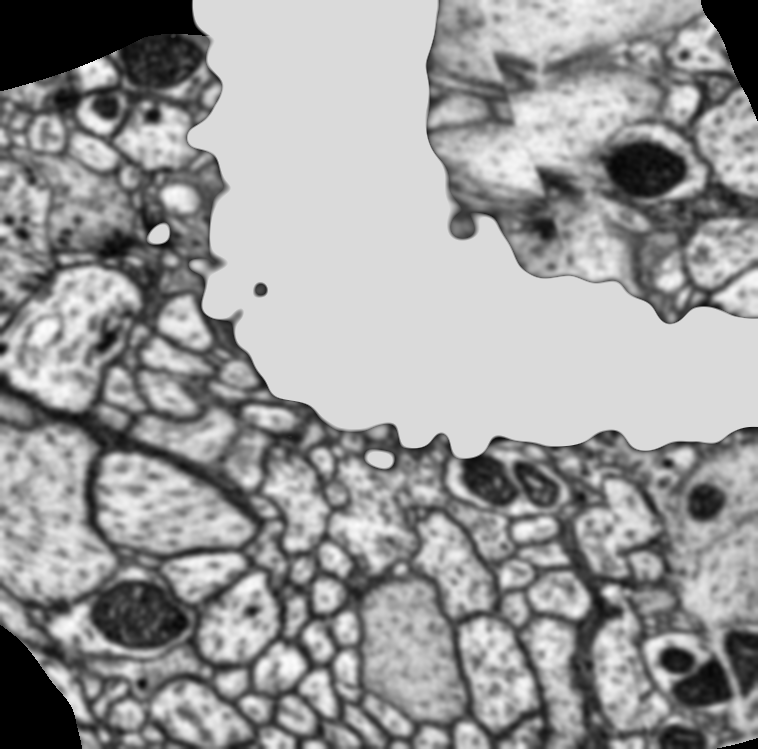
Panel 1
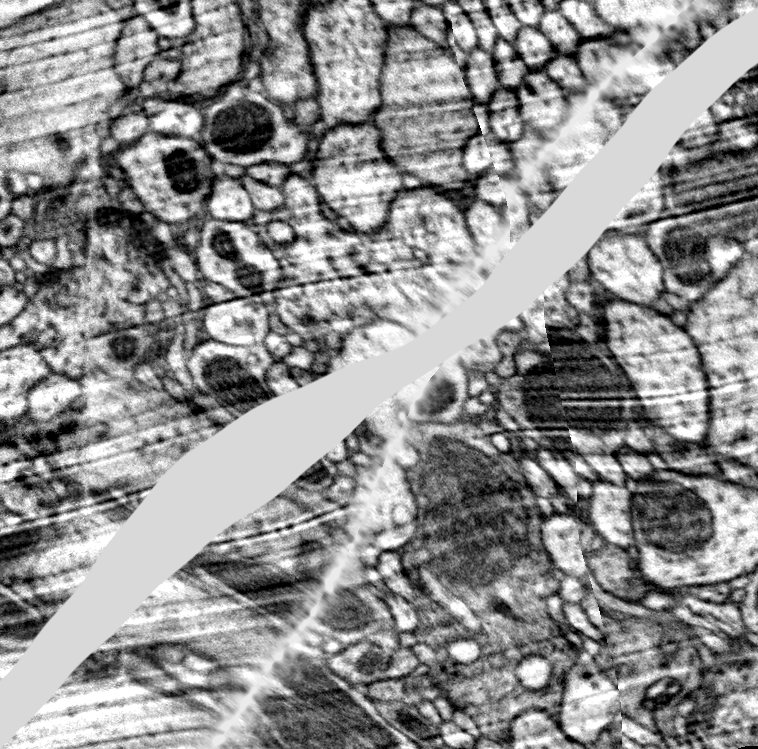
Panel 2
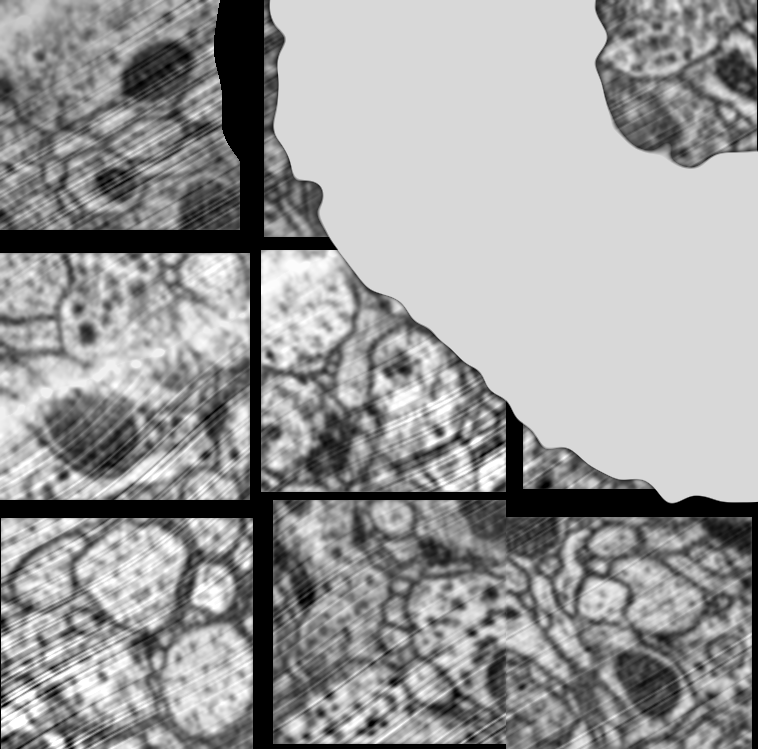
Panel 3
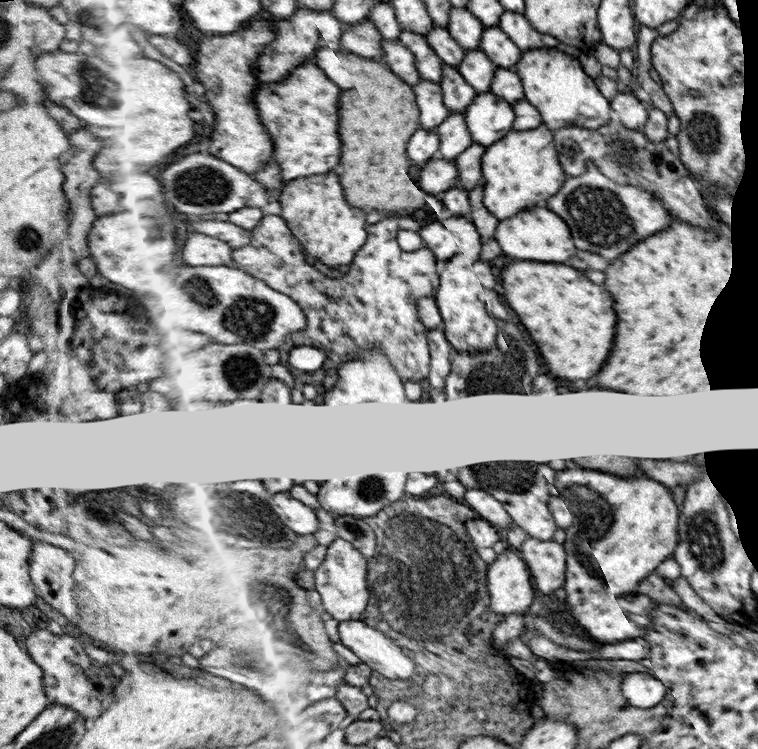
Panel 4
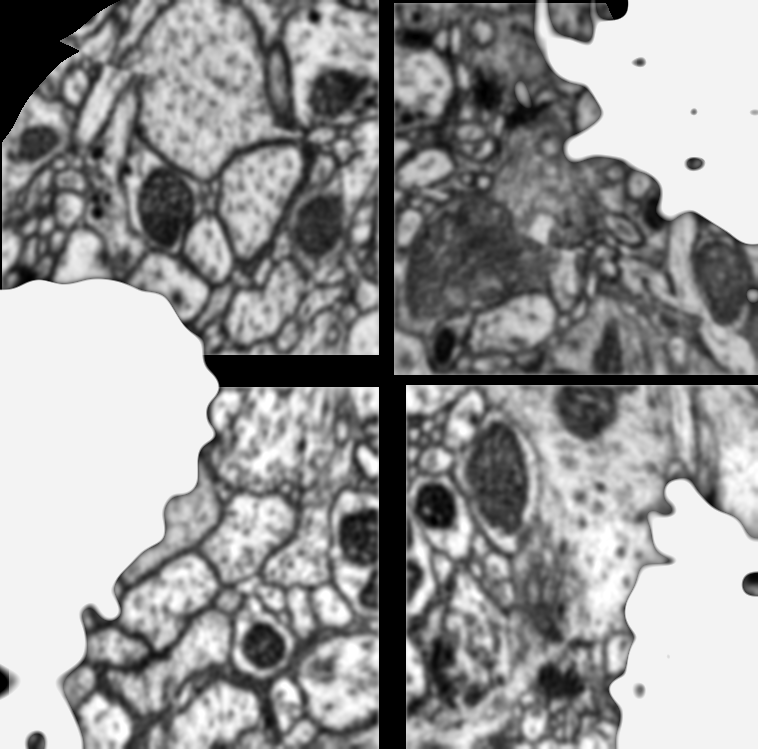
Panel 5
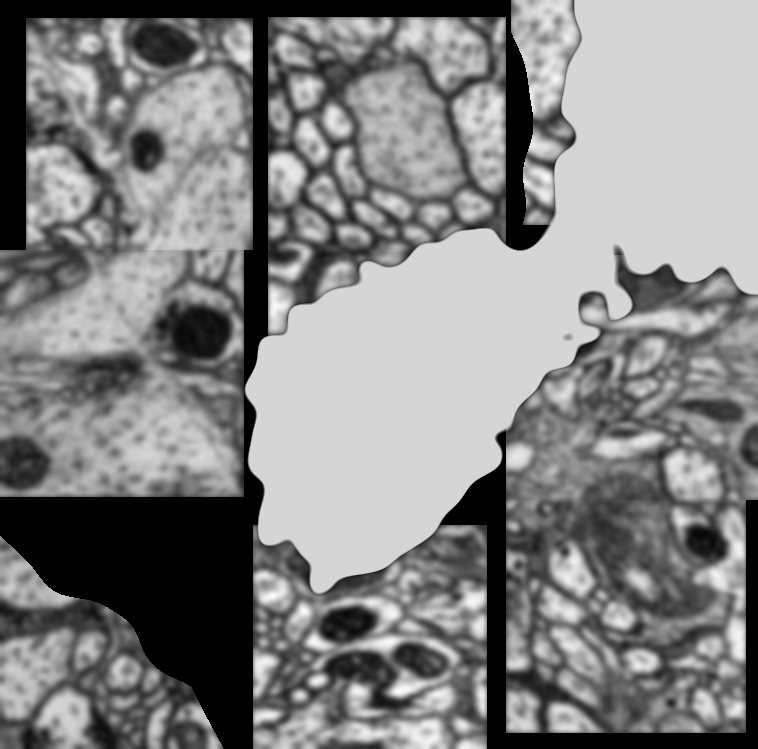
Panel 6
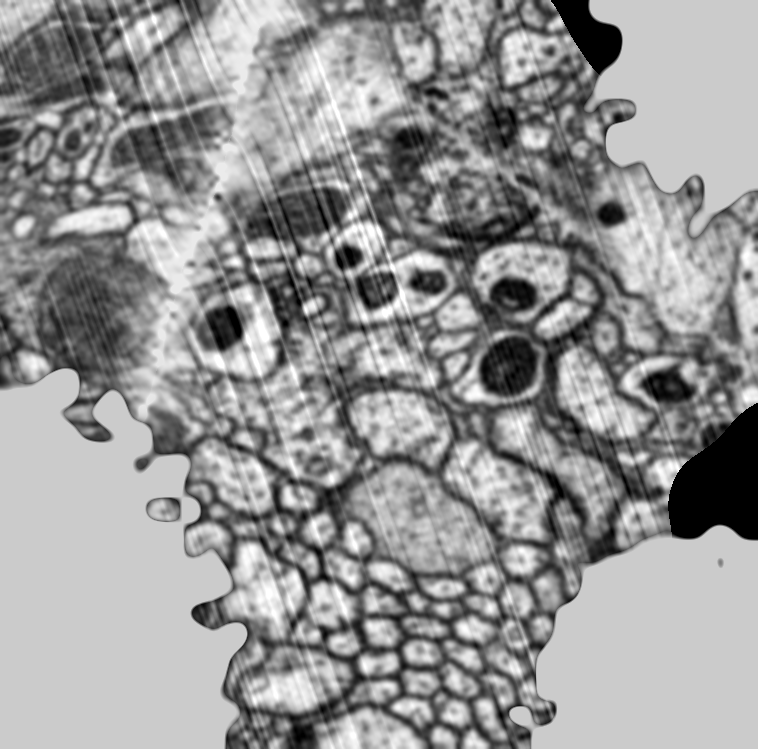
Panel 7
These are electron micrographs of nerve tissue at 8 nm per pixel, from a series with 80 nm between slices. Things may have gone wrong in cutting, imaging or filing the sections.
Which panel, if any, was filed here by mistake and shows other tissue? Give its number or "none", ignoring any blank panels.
3

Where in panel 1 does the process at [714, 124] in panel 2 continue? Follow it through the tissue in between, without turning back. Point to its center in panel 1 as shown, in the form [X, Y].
[188, 712]

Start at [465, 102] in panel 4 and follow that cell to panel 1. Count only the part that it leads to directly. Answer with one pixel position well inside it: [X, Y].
[313, 686]

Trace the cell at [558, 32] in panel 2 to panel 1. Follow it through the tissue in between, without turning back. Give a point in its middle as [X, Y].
[277, 746]

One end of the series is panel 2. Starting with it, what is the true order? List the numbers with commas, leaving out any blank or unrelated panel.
2, 7, 4, 5, 6, 1

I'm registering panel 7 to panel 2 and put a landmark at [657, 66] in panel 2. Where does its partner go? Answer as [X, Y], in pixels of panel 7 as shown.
[283, 705]

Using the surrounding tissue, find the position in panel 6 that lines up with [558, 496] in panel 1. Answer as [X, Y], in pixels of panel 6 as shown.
[453, 663]

